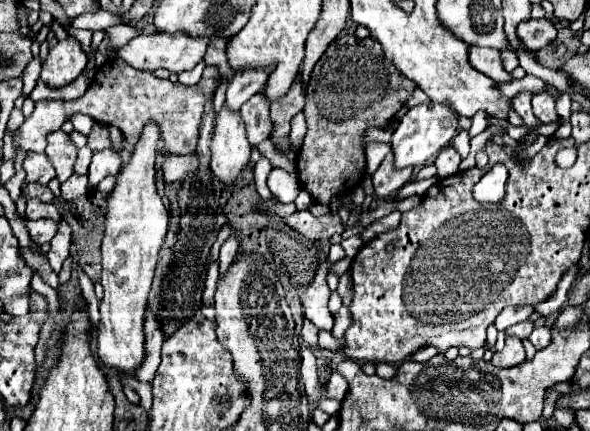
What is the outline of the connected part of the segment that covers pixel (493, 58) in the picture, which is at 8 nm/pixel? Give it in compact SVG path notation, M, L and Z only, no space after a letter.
M472 45L470 47L470 65L494 81L512 81L512 79L520 79L526 75L524 71L506 73L502 67L502 61L500 61L500 51L490 49L490 47Z

